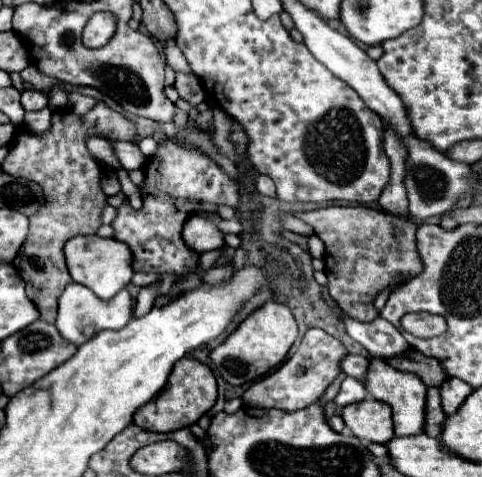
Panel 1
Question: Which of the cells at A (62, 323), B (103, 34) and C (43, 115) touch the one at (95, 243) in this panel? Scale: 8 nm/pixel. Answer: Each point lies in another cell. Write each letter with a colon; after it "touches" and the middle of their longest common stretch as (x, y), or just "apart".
A: touches (95, 293)
B: apart
C: apart

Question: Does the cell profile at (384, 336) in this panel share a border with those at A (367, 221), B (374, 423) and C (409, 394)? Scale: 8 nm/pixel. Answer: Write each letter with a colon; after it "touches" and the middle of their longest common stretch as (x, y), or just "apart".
A: touches (360, 321)
B: apart
C: touches (378, 359)

